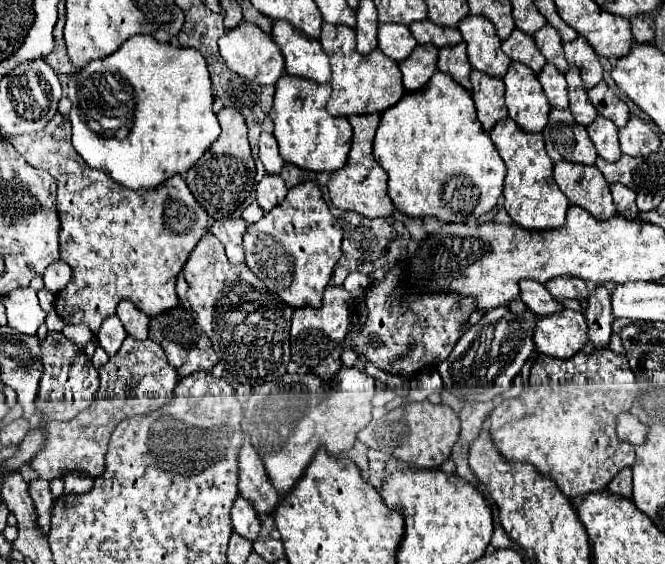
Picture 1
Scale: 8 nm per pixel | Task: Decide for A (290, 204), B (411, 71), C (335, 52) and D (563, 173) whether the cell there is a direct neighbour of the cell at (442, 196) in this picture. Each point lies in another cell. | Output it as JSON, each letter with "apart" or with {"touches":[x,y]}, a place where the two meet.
{"A":"apart","B":{"touches":[423,86]},"C":{"touches":[394,103]},"D":"apart"}

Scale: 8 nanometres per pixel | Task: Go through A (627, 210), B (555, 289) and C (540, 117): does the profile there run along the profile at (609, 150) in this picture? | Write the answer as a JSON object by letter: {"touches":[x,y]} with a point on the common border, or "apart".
{"A":"apart","B":"apart","C":"apart"}

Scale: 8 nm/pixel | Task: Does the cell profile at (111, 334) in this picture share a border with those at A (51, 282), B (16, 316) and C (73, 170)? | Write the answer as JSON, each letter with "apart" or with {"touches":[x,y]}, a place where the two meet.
{"A":"apart","B":"apart","C":{"touches":[104,320]}}

